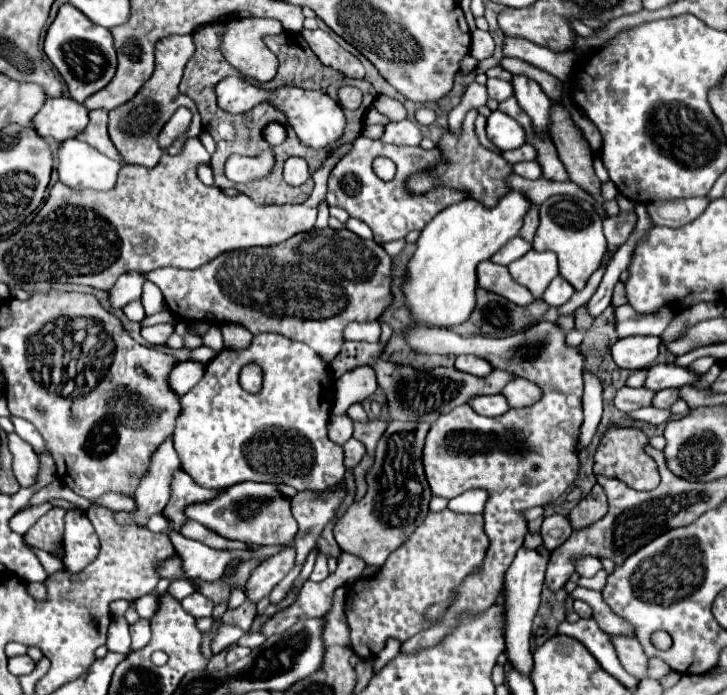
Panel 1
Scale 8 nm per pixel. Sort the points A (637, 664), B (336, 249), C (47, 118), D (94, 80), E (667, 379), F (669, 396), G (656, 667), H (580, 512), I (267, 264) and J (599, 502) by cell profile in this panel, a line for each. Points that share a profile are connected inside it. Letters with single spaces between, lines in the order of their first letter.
A
B I
C
D
E
F
G
H J

